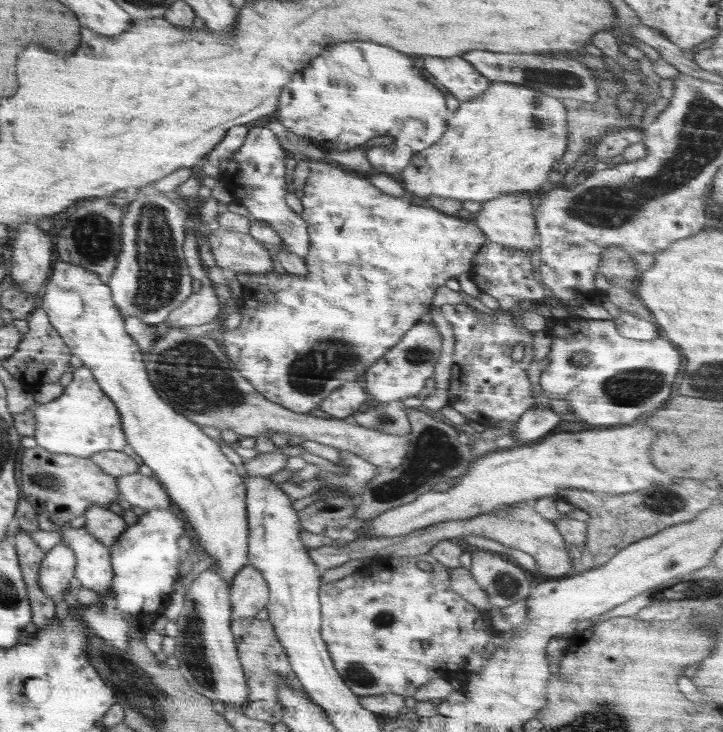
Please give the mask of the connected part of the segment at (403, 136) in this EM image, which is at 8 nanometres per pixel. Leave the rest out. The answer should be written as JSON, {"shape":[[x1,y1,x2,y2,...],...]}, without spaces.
{"shape":[[354,40,330,46,318,58,314,58,310,66,298,70,298,74,292,76,290,84,286,84,279,94,276,120,325,153,329,150,352,150,368,146,366,143,374,136,394,136,394,143,390,146,366,148,366,159,376,172,390,176,394,174,396,178,404,166,408,166,412,156,438,142,445,134,447,121,452,116,446,107,446,96,434,84,422,78,422,72,414,66,410,56,376,42]]}

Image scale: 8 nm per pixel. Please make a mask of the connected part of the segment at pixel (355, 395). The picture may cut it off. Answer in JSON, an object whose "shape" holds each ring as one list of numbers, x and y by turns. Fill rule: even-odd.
{"shape":[[346,383,324,398,320,402,320,409,334,419,349,420,366,402,368,400,366,392,362,389,362,383]]}

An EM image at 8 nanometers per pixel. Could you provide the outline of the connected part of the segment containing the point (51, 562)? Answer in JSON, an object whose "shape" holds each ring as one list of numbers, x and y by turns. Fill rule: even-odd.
{"shape":[[64,541,58,542,42,559,38,576,40,589,47,597,59,600,63,592,69,589,75,566,74,551]]}

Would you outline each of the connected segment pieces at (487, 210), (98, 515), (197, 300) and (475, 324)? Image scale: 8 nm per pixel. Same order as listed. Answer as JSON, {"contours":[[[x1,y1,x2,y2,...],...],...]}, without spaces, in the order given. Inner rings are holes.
{"contours":[[[526,193,506,194,492,201,485,201,478,213,476,226,482,230,487,241,506,246,512,252,532,253,539,246,537,226,530,202,532,195]],[[90,506,83,516,86,517,83,528,86,528,94,538,97,538,109,549,118,542,120,534,126,532,126,522,122,519,122,516,110,510,110,508]],[[204,286,202,290,193,293,186,300,172,310,164,324,170,328,176,326,200,326,210,322,219,321,223,309,223,300,214,292,213,288]],[[444,304,440,310,452,326,455,337,447,406,486,427,496,422,508,422,514,427,536,401,533,385,528,380,528,368,534,362,532,331,516,327,512,311,498,309,498,320,492,321,486,314,464,304],[518,343,522,344,524,352,520,361,511,357]]]}

